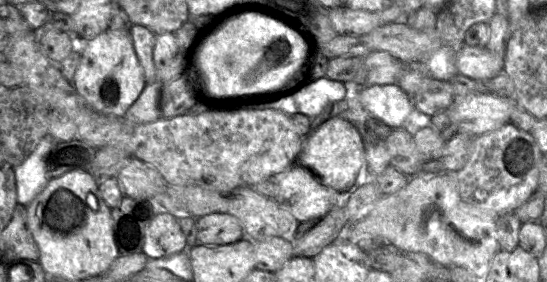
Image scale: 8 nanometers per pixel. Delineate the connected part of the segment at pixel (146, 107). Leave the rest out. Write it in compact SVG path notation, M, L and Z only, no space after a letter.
M159 79L154 83L147 83L124 117L135 123L149 123L160 119L159 99L162 88Z

